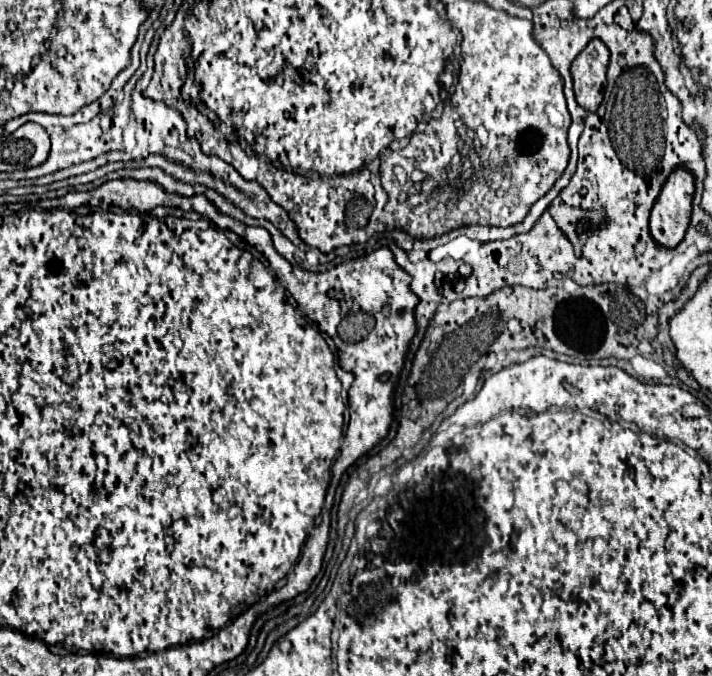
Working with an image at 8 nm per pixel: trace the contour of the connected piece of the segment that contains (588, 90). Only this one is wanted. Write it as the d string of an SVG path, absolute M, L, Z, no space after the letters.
M593 38L573 60L569 72L573 78L575 100L581 108L589 112L595 112L599 108L603 100L607 66L609 66L609 50L599 38Z

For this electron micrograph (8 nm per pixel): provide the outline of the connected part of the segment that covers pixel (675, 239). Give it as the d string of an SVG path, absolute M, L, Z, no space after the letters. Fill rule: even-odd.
M673 170L651 210L651 234L657 244L677 246L691 220L691 202L695 194L695 176L691 170Z

